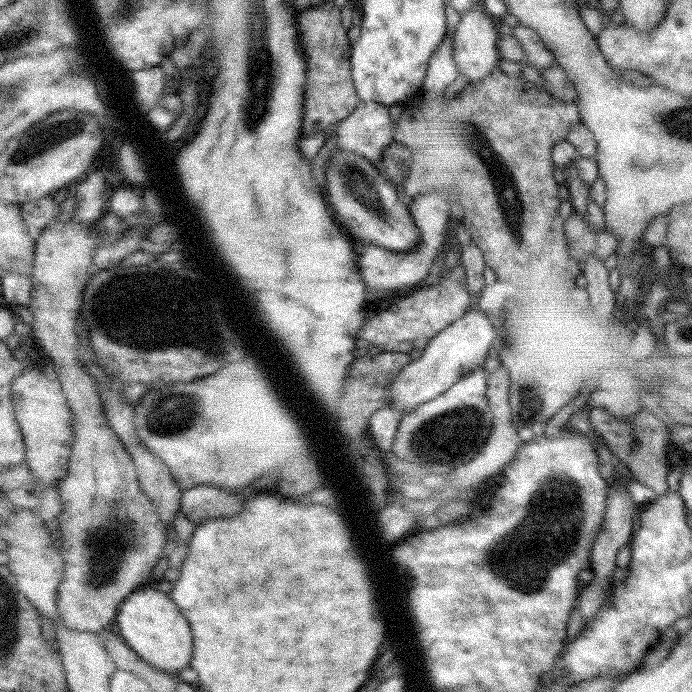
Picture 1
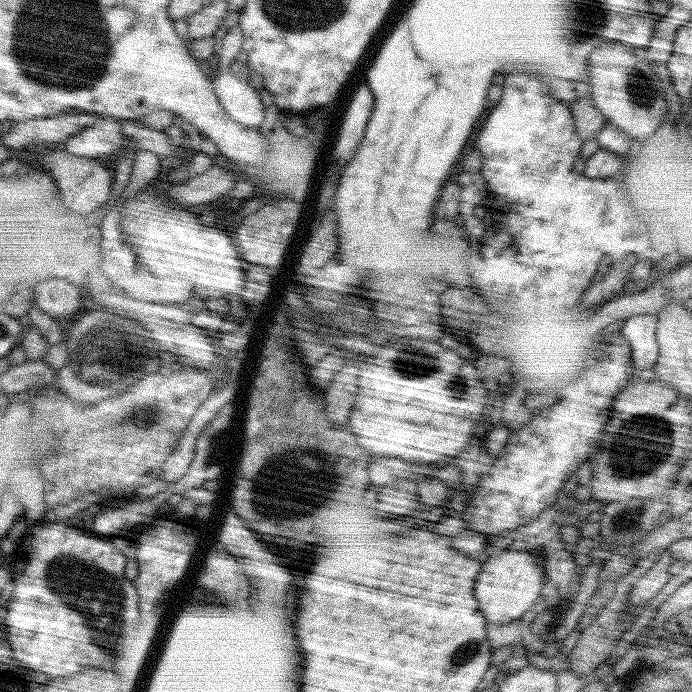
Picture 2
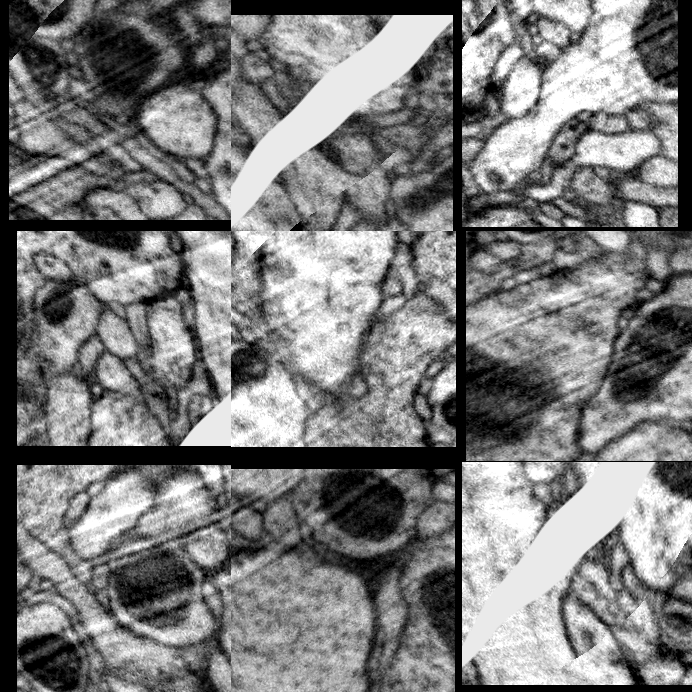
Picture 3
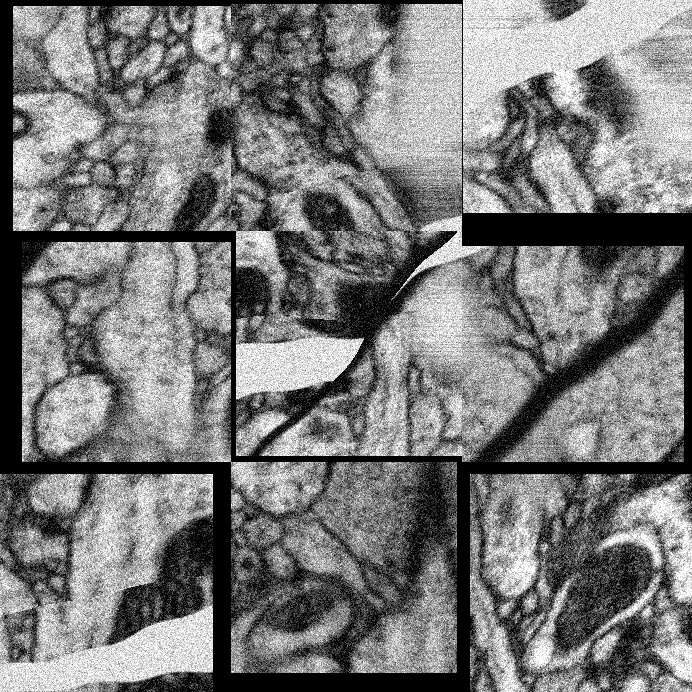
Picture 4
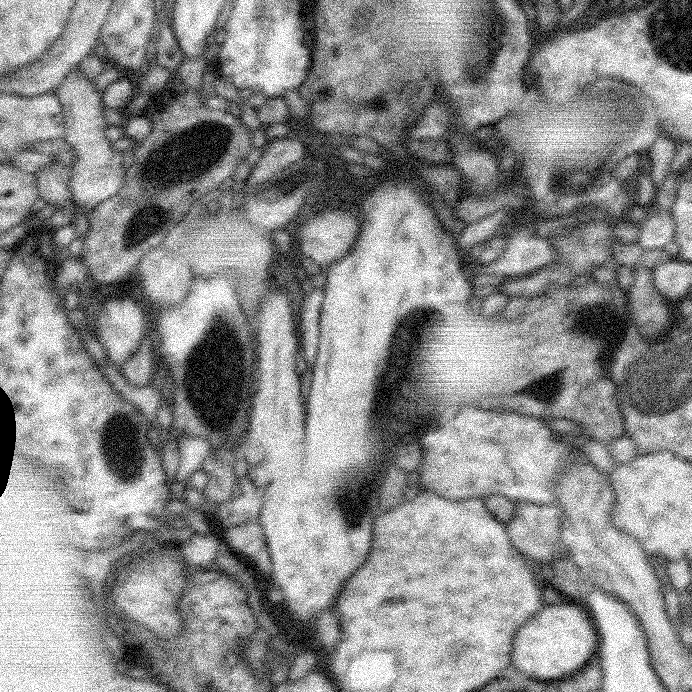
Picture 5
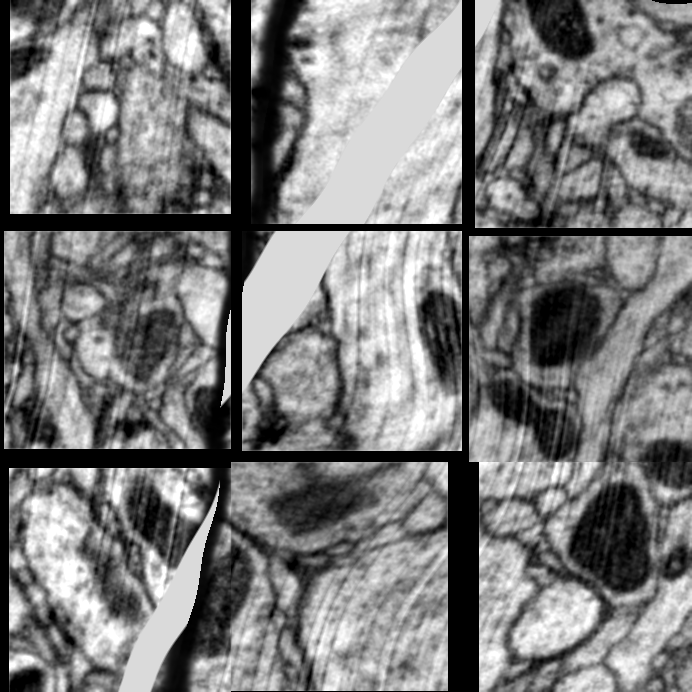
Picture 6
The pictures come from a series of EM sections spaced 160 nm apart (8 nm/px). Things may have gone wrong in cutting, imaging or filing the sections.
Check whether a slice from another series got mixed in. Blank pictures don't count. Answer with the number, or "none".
none

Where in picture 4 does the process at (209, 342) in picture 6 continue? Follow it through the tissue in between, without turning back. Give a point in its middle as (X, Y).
(6, 603)

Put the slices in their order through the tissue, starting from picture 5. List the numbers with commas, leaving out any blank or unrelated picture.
5, 4, 1, 6, 3, 2

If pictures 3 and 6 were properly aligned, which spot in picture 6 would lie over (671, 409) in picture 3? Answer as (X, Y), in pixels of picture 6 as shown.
(103, 660)

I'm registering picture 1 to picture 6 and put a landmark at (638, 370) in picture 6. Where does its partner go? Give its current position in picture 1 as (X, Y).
(67, 366)

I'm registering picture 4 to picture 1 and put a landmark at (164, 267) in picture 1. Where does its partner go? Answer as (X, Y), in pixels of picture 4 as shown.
(370, 273)

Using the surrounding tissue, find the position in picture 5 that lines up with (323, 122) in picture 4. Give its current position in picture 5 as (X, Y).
(92, 357)

